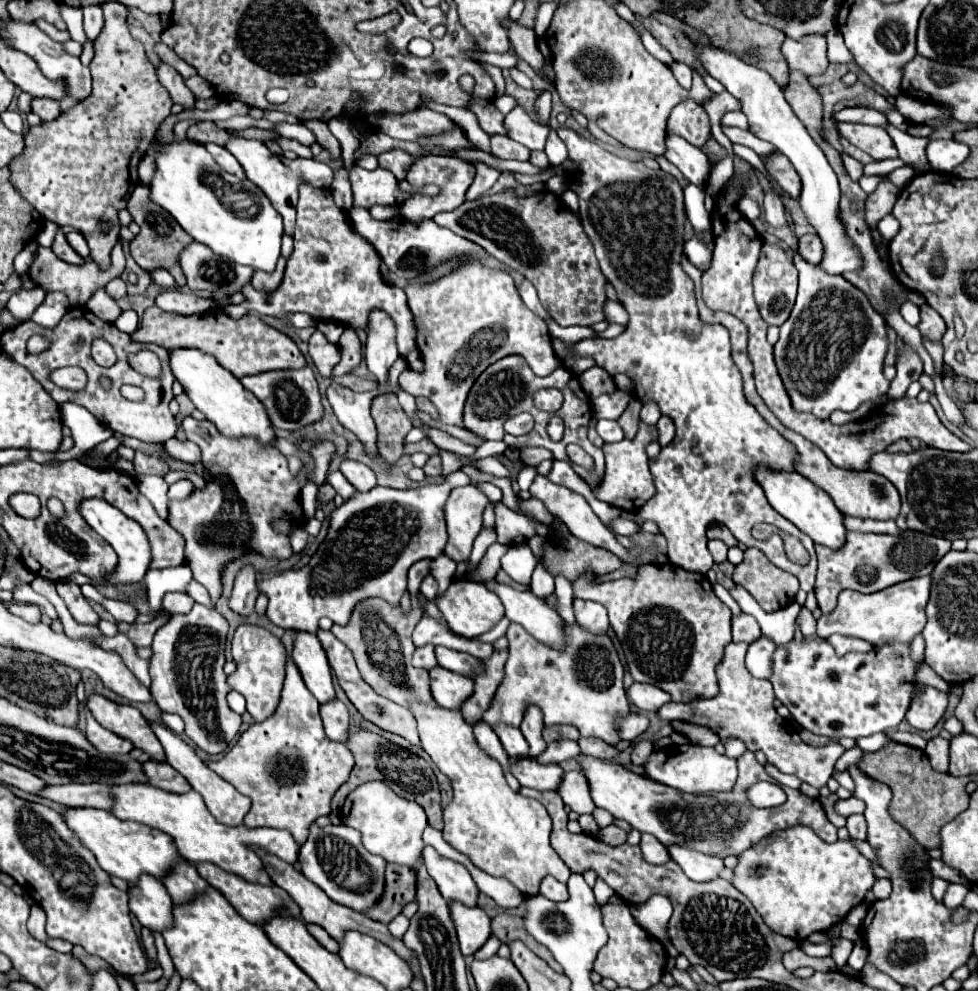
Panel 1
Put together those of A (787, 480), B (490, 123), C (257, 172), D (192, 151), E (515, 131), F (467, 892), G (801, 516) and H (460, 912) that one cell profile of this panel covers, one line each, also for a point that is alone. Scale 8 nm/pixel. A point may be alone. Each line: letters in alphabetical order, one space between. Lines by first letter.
A G
B
C
D
E
F
H

